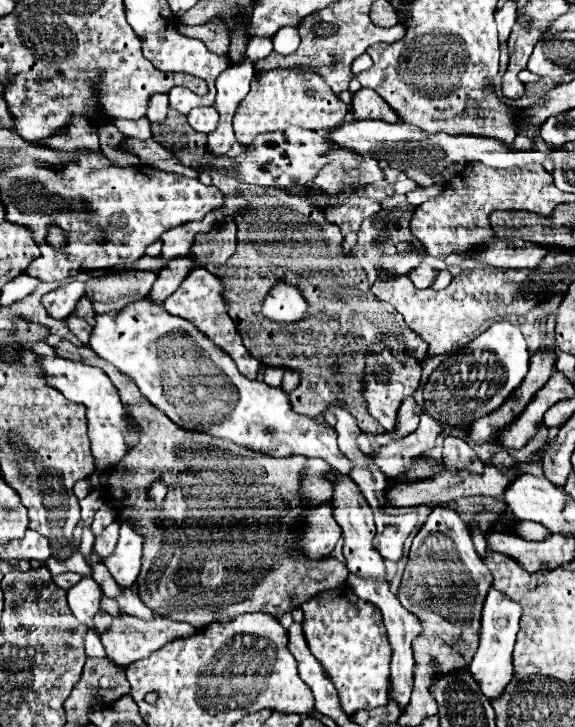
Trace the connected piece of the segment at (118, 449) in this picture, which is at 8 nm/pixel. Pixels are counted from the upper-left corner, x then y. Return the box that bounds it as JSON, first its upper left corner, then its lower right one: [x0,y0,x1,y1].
[36,356,132,470]

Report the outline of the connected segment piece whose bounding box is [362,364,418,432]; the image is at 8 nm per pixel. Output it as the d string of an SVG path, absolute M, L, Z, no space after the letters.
M366 364L364 370L364 400L368 402L368 412L372 414L372 418L376 418L380 422L380 426L384 430L394 430L396 424L396 412L402 404L402 400L406 396L412 396L418 388L418 384L406 384L406 386L388 386L388 384L380 384L378 380L374 382L374 368Z

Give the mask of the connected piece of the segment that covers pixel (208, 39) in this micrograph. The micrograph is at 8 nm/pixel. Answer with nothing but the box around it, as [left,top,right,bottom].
[178,18,228,54]

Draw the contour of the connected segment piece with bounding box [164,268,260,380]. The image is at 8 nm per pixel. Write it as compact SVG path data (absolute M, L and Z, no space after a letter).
M204 268L192 270L186 276L186 280L178 286L178 290L172 296L166 298L164 310L172 316L180 316L184 320L190 320L204 336L208 336L218 348L222 348L236 362L242 376L246 376L248 380L256 380L260 362L246 352L246 348L240 340L240 334L236 330L236 324L230 320L230 316L226 312L226 306L224 306L224 300L222 300L222 280L218 280L218 276L210 274Z

